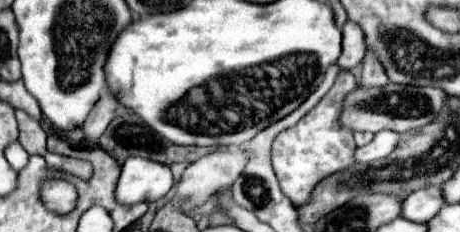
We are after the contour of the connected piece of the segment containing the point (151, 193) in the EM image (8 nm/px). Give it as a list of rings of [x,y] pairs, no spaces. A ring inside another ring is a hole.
[[[131,157],[125,161],[119,177],[119,203],[159,201],[173,187],[171,169],[159,161],[145,157]]]

